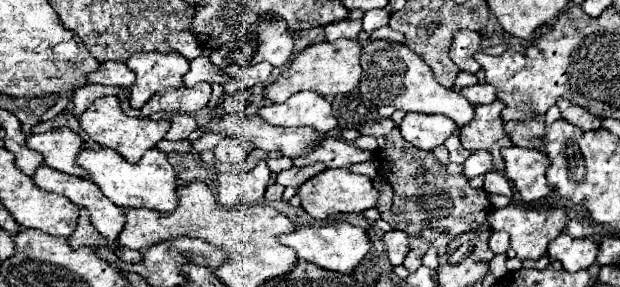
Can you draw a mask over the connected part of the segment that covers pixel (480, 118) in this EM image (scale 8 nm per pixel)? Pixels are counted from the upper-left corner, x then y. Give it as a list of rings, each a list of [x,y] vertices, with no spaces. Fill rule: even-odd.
[[[496,100],[488,106],[476,106],[476,114],[472,122],[460,128],[460,142],[466,150],[488,150],[494,158],[494,168],[498,172],[504,170],[504,160],[500,156],[502,148],[514,146],[508,134],[504,132],[504,122],[500,118],[500,110],[504,102]]]

